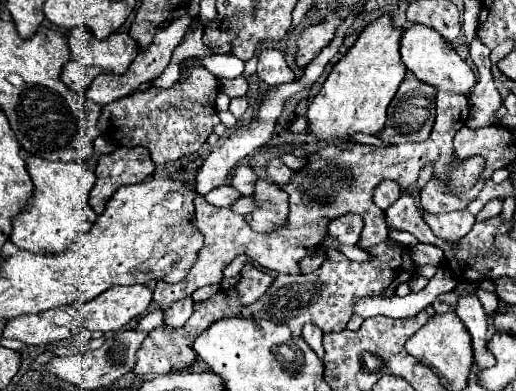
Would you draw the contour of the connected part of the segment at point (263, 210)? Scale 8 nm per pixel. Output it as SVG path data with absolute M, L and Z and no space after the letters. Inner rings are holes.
M258 181L256 193L258 209L250 215L246 215L246 221L254 231L267 233L283 227L286 224L286 217L289 210L288 193L272 181Z

